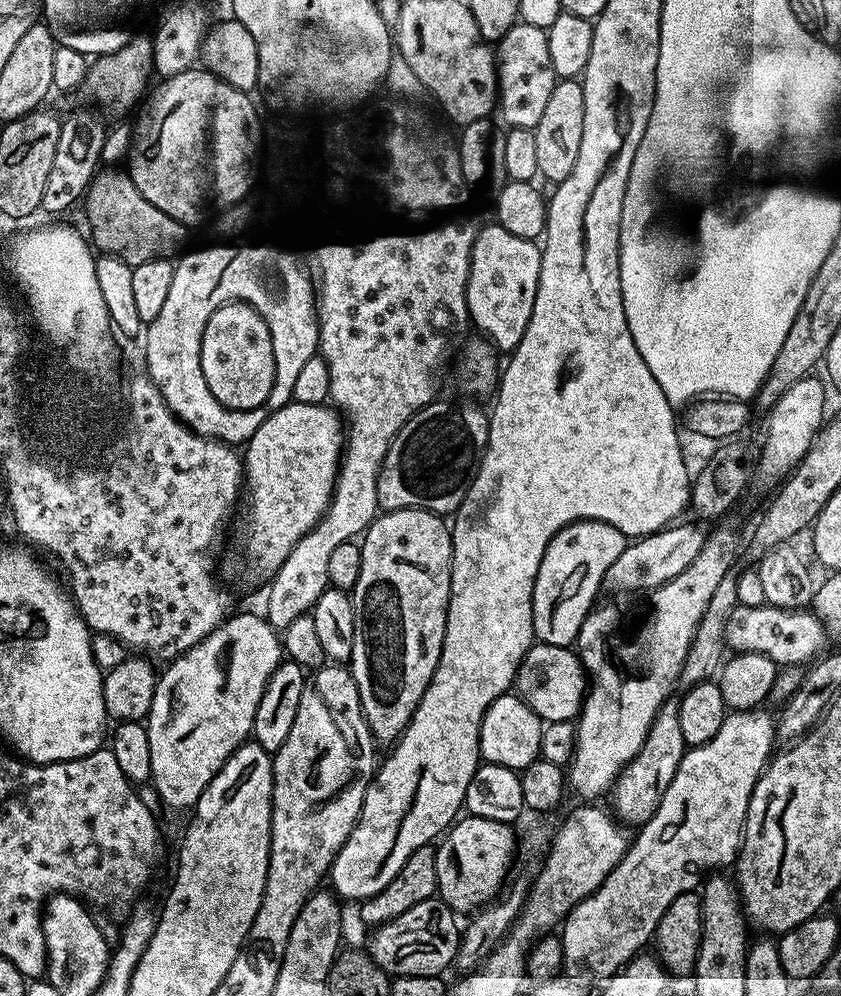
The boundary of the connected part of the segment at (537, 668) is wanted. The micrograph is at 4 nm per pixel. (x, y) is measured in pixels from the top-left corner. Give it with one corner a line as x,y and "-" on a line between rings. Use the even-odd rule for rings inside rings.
536,642
518,666
514,692
527,702
540,720
553,724
559,720
575,721
579,717
589,683
586,665
572,648

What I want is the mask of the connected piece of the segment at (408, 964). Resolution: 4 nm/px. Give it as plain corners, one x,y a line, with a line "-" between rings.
433,898
418,902
418,906
410,906
406,914
398,914
396,920
388,924
379,925
372,936
372,941
366,944
368,955
374,958
379,968
387,972
389,977
398,976
440,976
448,967
453,967
456,954
460,950
462,939
461,925
456,925
457,913
453,912
443,900

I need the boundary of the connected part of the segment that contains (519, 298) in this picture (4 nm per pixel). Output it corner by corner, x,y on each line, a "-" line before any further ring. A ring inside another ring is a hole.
489,222
485,228
483,225
474,238
466,286
468,319
474,328
476,324
480,331
477,333
501,353
510,354
522,342
530,314
534,314
541,251
537,241
518,238
518,234
510,234
510,230
495,222

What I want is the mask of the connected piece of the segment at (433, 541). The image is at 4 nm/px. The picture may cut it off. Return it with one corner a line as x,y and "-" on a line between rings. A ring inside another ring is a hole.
399,508
393,512
377,515
376,519
368,525
362,536
360,553
362,554
362,570
358,573
358,582
350,590
352,605
354,606
354,618
350,622
350,639
352,642
350,671
358,686
360,709
364,711
364,717
372,731
373,740
376,741
377,745
391,746
407,730
410,718
416,707
420,705
422,694
426,694
426,690
434,678
434,670
440,661
440,651
448,621
448,599
452,593
452,529
449,521
443,515
417,508

